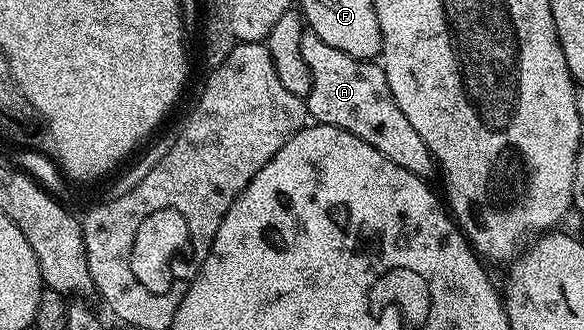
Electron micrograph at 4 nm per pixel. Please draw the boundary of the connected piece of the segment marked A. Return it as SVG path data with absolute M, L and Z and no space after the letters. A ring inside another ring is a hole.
M309 31L303 32L300 39L300 55L304 55L304 63L308 63L312 75L312 87L304 99L306 112L317 124L335 125L356 135L356 139L364 139L368 147L376 147L380 155L388 155L396 167L404 167L412 175L423 179L435 176L432 151L428 151L428 143L420 139L396 99L392 99L392 87L388 87L386 72L377 60L361 61L344 55L344 51L328 47L328 43Z

